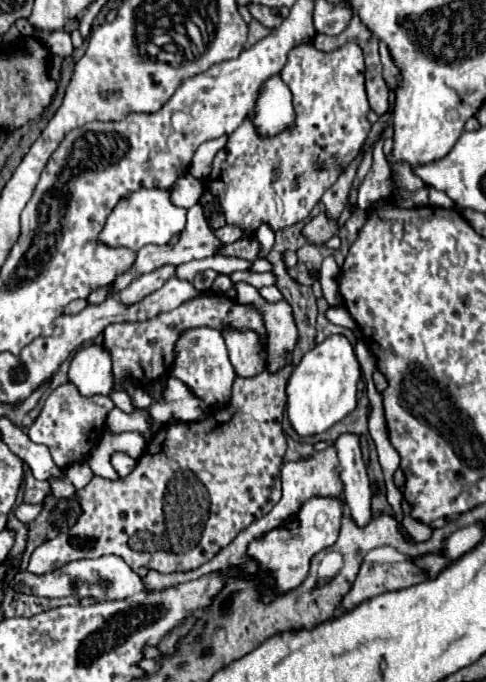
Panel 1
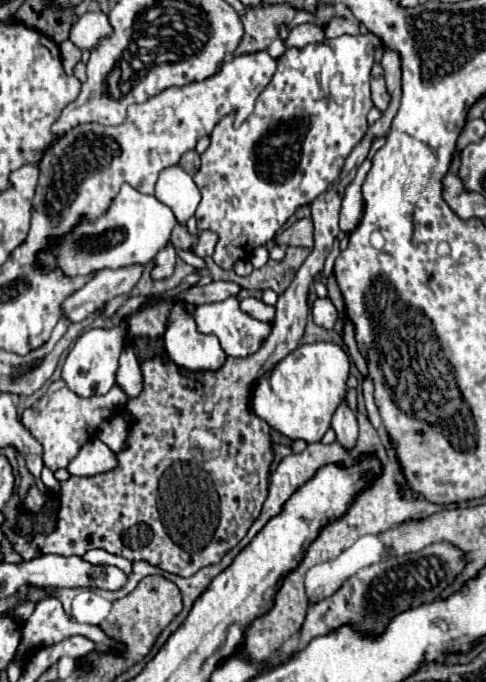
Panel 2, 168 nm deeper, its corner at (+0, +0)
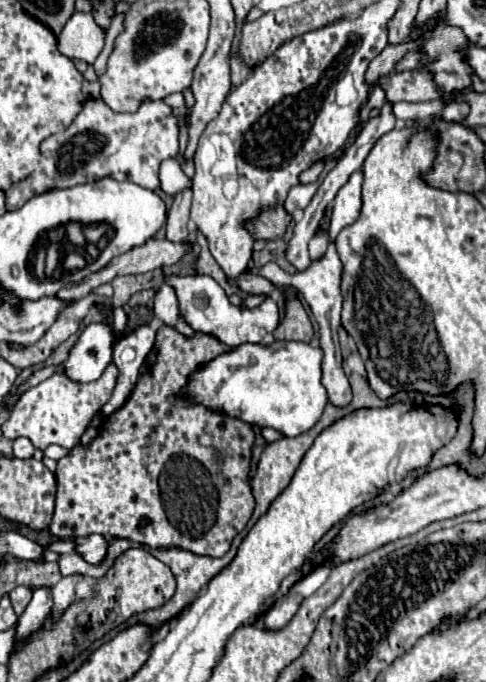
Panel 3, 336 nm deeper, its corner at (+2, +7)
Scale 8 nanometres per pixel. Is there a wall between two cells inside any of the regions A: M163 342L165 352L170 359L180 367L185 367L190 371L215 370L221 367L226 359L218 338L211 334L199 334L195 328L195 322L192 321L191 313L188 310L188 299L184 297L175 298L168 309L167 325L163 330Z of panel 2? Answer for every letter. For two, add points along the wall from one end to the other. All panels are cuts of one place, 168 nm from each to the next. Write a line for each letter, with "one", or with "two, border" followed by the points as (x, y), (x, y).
A: one

